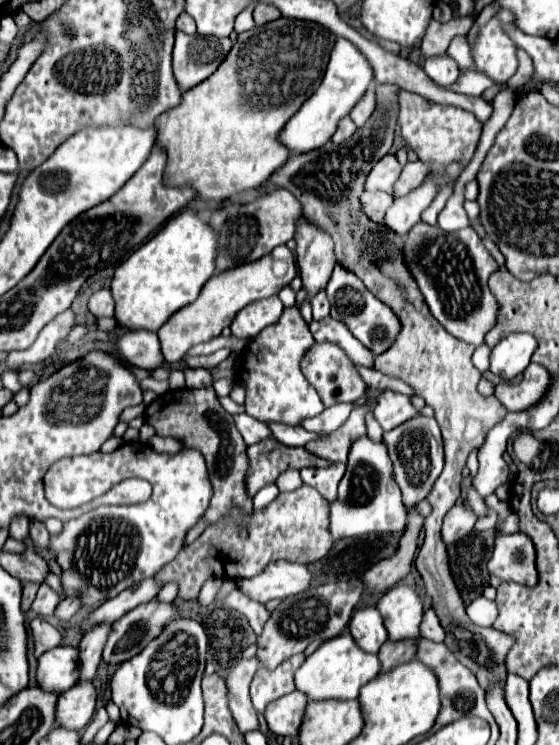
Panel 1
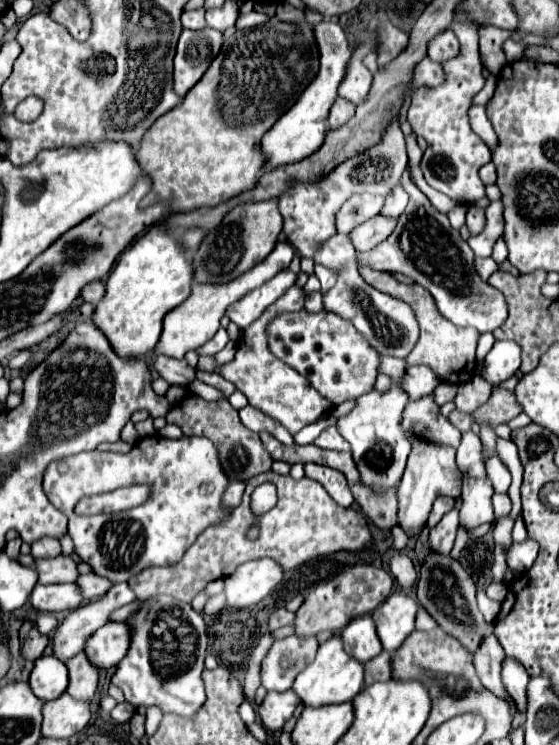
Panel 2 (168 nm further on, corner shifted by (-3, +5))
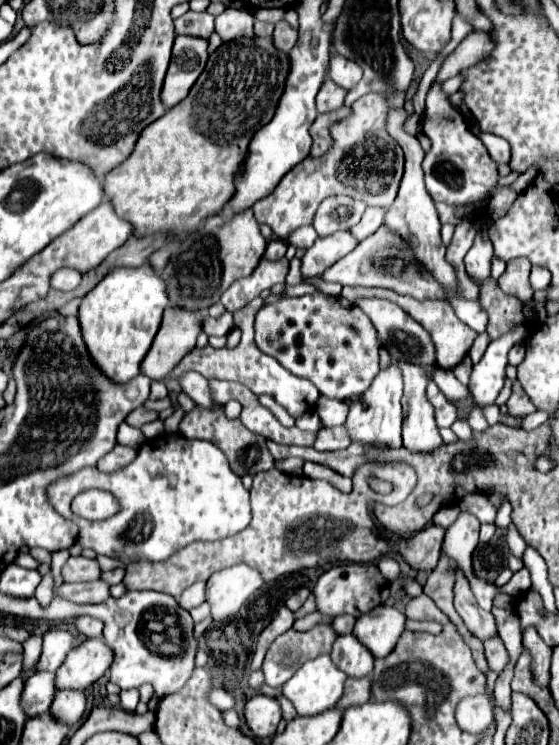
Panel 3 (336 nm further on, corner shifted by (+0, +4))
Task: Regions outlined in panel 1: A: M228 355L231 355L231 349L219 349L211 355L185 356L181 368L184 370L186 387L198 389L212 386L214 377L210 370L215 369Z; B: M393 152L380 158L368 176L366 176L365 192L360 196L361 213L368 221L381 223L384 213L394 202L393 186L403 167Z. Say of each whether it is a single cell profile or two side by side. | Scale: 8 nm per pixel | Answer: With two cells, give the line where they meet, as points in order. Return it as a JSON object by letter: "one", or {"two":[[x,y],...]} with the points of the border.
{"A":{"two":[[183,364],[192,367],[201,366],[209,370]]},"B":{"two":[[365,191],[382,190],[392,195]]}}

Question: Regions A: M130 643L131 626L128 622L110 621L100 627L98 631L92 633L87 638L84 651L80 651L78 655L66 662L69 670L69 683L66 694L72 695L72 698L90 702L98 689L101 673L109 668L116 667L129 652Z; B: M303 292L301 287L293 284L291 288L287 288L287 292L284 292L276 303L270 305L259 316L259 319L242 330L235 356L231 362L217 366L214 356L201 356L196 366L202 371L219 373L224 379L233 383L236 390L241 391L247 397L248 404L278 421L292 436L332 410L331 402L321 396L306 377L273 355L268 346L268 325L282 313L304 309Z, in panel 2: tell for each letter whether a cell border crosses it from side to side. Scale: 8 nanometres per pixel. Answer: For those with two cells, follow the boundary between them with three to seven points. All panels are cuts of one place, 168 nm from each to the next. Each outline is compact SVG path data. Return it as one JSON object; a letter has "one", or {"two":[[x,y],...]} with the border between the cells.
{"A":{"two":[[84,649],[86,656],[101,672]]},"B":"one"}

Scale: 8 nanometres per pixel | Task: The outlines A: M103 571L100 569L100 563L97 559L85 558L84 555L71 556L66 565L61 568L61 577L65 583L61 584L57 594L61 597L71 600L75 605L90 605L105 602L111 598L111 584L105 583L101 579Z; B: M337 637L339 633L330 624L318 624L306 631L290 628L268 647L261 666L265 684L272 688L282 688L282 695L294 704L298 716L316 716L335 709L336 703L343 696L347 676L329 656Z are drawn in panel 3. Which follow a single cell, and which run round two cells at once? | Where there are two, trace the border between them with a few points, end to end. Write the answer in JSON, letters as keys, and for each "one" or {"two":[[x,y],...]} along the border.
{"A":{"two":[[100,579],[82,582],[65,583]]},"B":{"two":[[329,654],[321,653],[316,657],[308,659],[281,687]]}}

